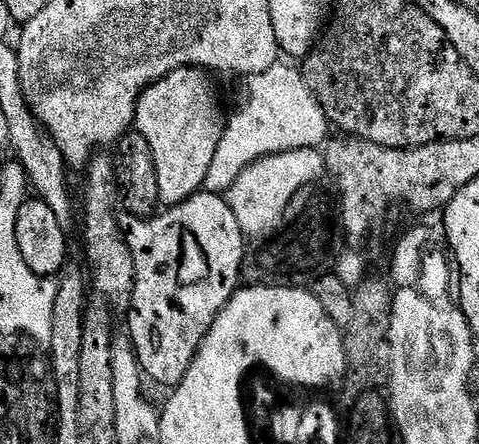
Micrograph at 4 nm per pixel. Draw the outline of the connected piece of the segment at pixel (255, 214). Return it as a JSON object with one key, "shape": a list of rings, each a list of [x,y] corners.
{"shape":[[[309,147],[258,159],[253,166],[245,169],[245,173],[241,173],[241,177],[225,195],[244,236],[251,238],[252,235],[253,238],[259,239],[258,241],[274,236],[280,230],[279,222],[282,221],[287,206],[291,202],[294,204],[299,192],[315,185],[326,171],[327,160],[324,152]]]}

